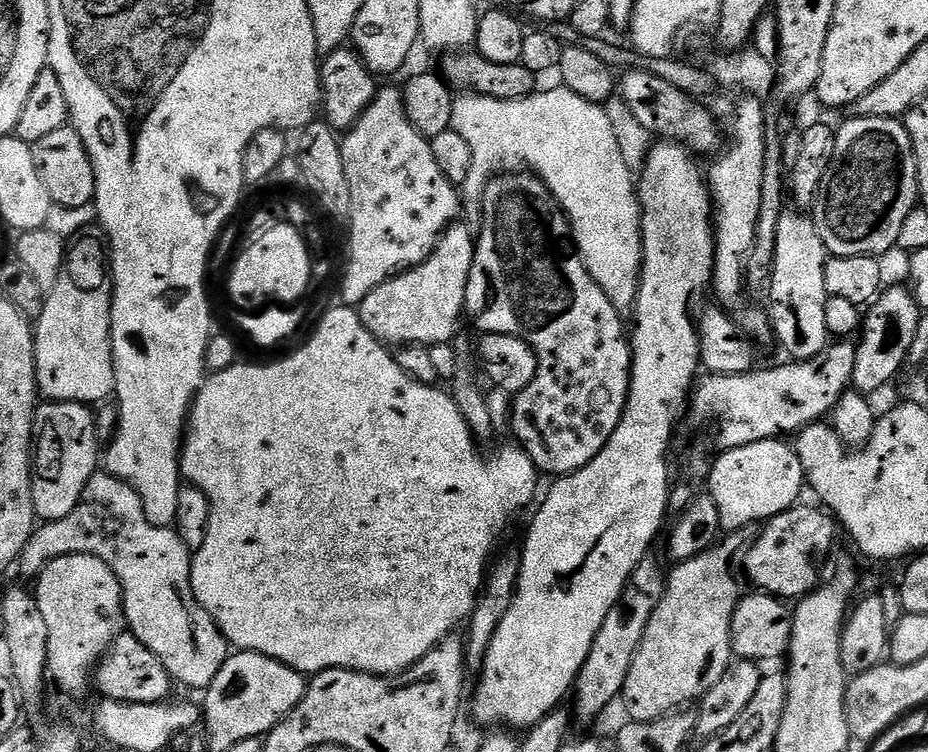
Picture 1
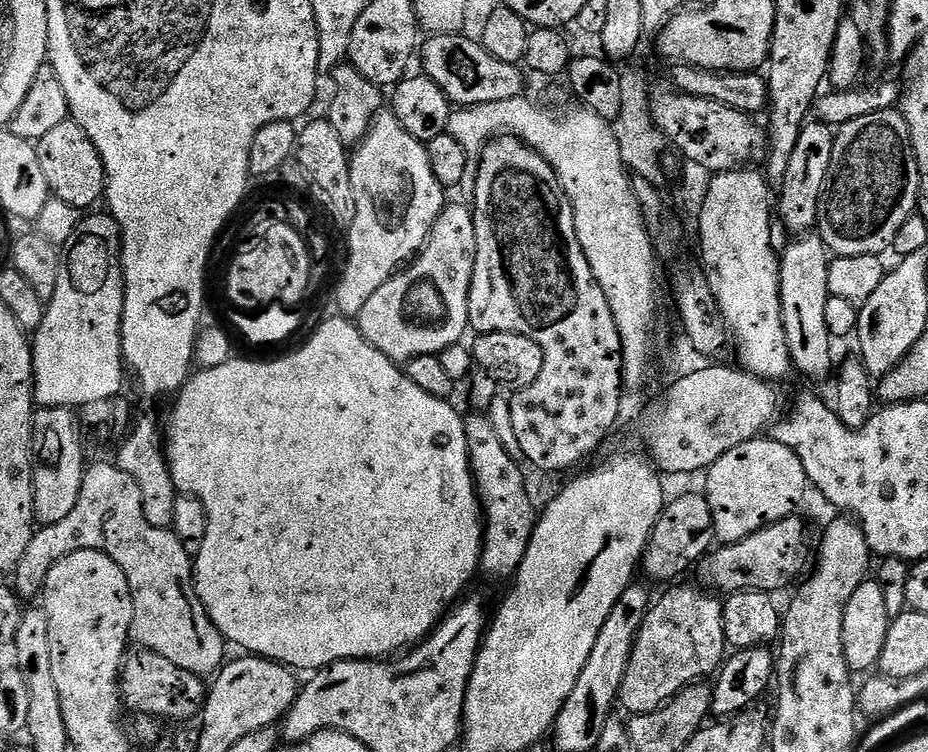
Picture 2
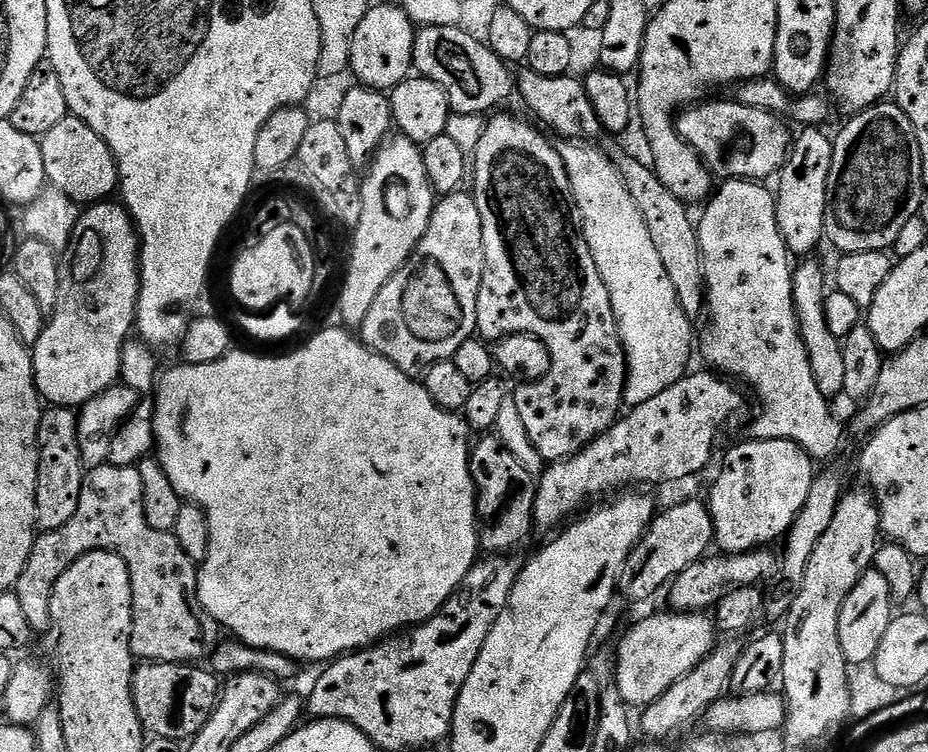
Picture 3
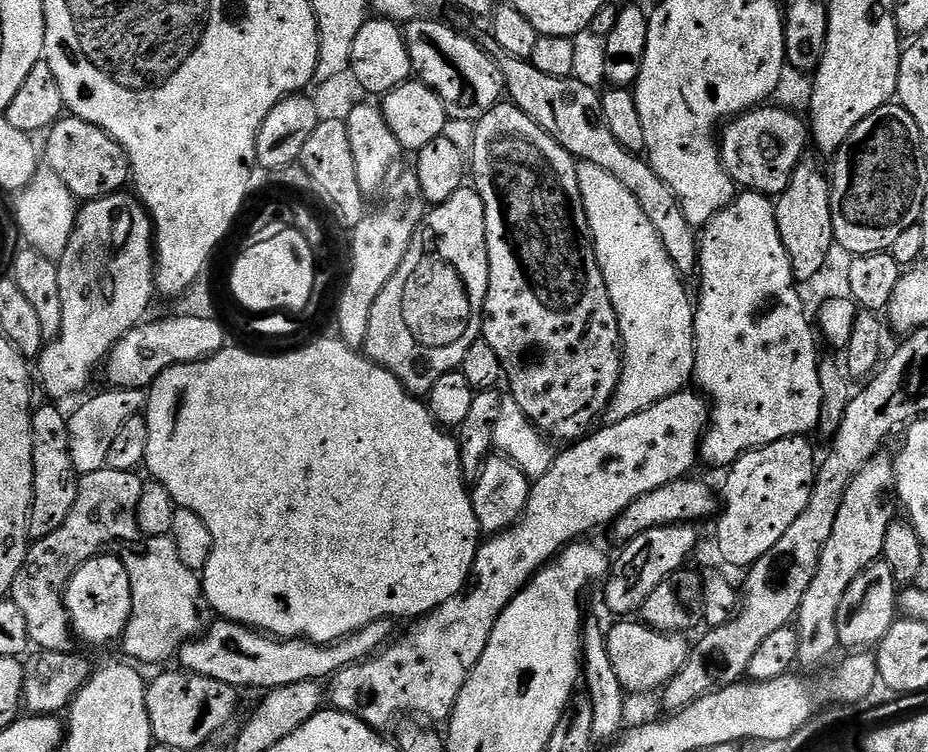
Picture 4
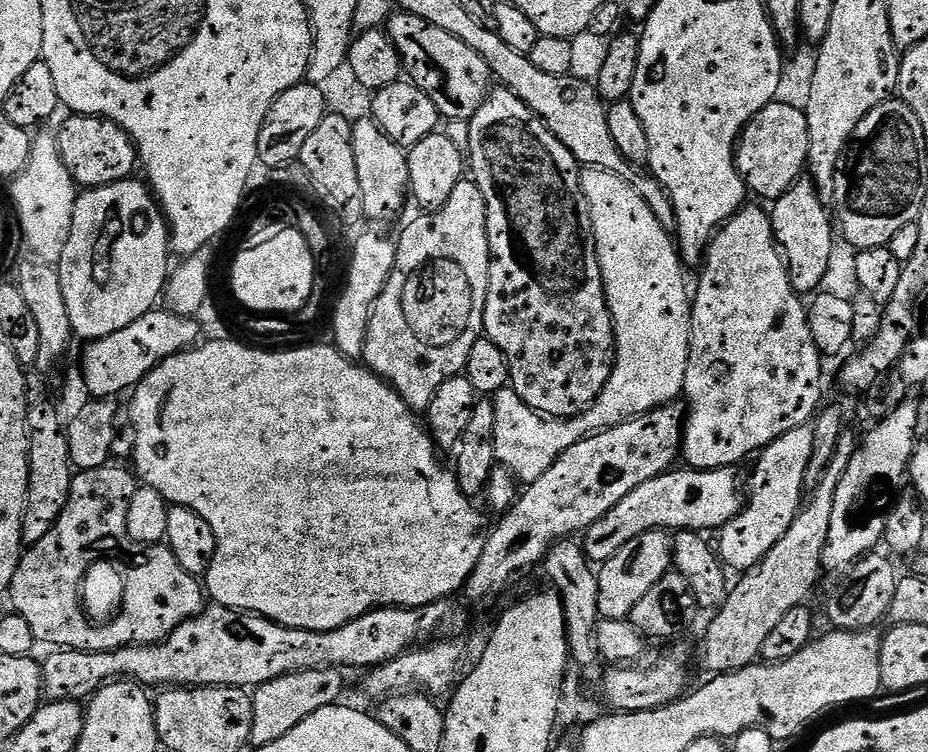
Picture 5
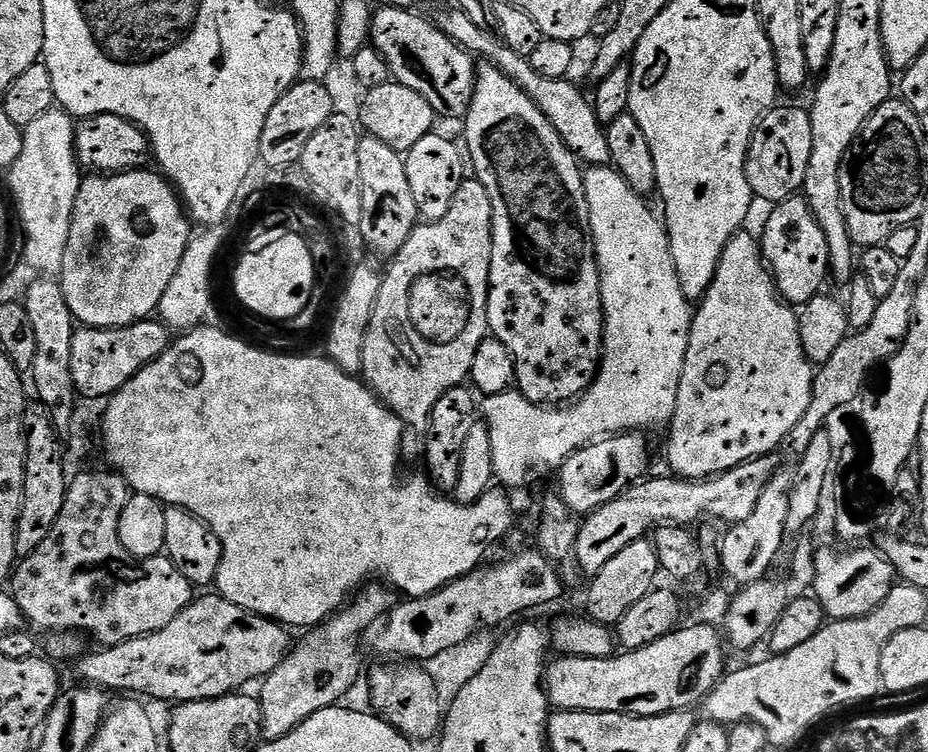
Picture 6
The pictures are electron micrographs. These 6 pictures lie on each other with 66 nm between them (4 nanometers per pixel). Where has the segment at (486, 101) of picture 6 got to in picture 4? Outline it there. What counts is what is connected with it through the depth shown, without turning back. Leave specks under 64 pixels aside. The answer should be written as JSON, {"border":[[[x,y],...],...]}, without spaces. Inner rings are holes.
{"border":[[[501,102],[487,112],[482,119],[475,121],[476,133],[474,134],[474,150],[470,157],[470,176],[474,181],[476,193],[482,198],[482,206],[486,206],[486,250],[488,251],[488,289],[486,290],[486,302],[484,303],[484,326],[482,339],[484,339],[494,354],[498,354],[500,365],[504,368],[506,384],[510,398],[518,402],[522,414],[534,427],[540,431],[549,441],[564,440],[563,442],[575,442],[584,439],[593,431],[596,419],[603,417],[608,411],[608,403],[611,402],[616,387],[620,381],[620,366],[622,363],[622,348],[620,342],[620,323],[616,317],[614,306],[610,302],[610,294],[606,290],[606,282],[602,278],[602,270],[596,261],[596,246],[592,242],[592,231],[588,228],[586,210],[582,202],[582,194],[578,190],[578,174],[576,173],[577,161],[538,122],[531,120],[528,115],[511,102]],[[537,348],[540,357],[537,360],[524,360],[527,352]]]}

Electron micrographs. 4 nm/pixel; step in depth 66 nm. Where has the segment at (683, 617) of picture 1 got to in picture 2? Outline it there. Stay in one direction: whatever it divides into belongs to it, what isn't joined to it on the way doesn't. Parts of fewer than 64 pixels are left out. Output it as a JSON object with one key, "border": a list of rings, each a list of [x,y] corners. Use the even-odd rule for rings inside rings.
{"border":[[[684,584],[681,588],[670,589],[648,609],[638,630],[632,657],[622,678],[619,707],[624,707],[632,716],[658,710],[683,688],[711,677],[726,659],[724,648],[723,603],[715,595],[705,594],[696,586],[691,588]]]}

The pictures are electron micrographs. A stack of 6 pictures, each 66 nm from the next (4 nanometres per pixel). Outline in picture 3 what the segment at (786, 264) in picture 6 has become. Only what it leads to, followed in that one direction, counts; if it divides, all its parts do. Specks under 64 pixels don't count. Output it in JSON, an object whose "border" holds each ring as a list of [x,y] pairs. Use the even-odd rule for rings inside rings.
{"border":[[[805,127],[793,139],[788,160],[778,173],[780,192],[776,196],[776,217],[778,230],[793,257],[808,258],[823,241],[828,227],[828,206],[830,197],[828,183],[834,162],[834,140],[824,133],[823,127]]]}

